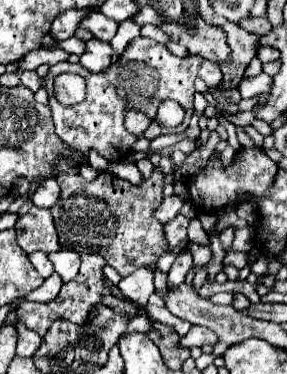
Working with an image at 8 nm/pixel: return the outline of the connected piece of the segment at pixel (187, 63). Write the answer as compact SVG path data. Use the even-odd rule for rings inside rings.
M138 36L128 44L124 54L116 62L112 62L104 72L94 74L90 70L84 70L84 66L80 66L80 64L60 62L60 64L50 68L50 72L44 76L42 86L48 92L48 104L50 104L50 110L52 110L56 134L70 148L74 148L82 154L96 150L102 158L106 158L110 162L118 162L118 160L124 160L128 156L132 144L138 138L124 128L124 116L132 108L138 110L138 112L144 112L152 120L150 126L142 134L148 140L154 140L160 134L182 134L188 128L192 112L194 112L192 102L194 102L194 80L196 78L202 78L206 82L206 86L216 86L222 80L222 72L214 62L208 62L206 58L200 58L200 56L178 58L178 56L170 54L166 50L166 46L158 44L156 40ZM62 72L76 72L86 80L88 94L86 94L84 102L80 102L76 106L62 106L56 100L52 82ZM166 98L180 102L180 106L184 106L184 110L186 110L186 118L178 128L162 128L154 122L156 108L158 108L154 102L162 102Z

